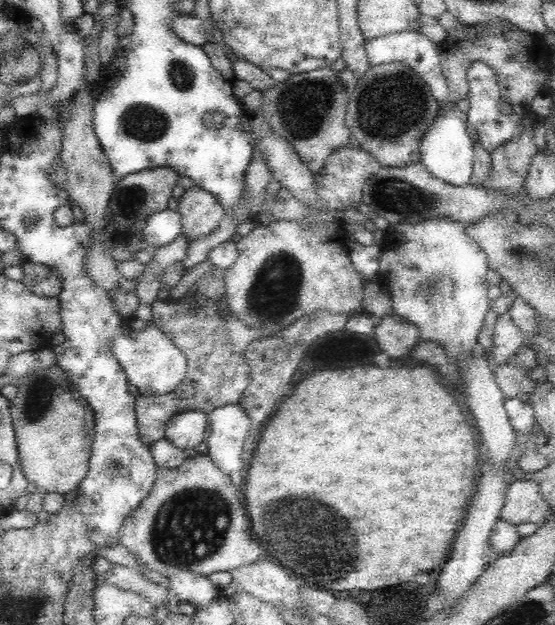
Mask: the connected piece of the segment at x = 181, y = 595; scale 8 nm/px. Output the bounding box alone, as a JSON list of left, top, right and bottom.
[167,568,219,608]

